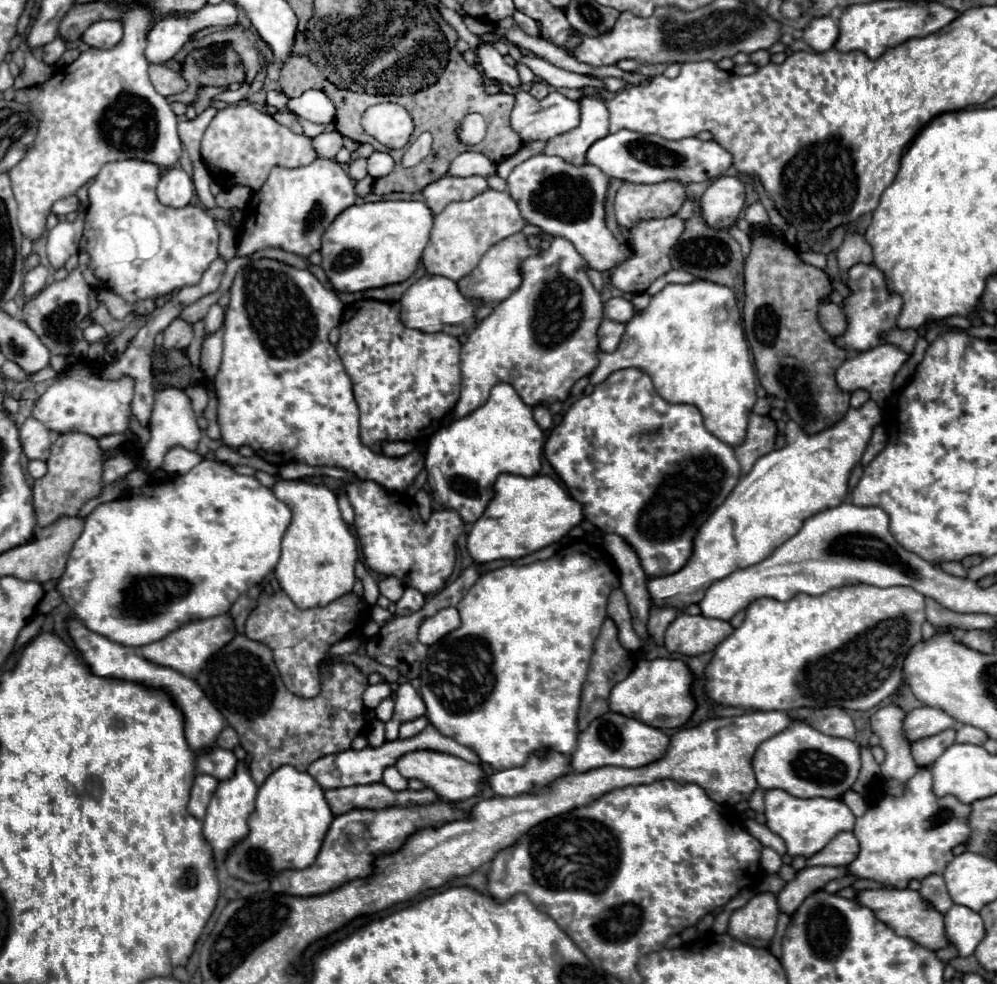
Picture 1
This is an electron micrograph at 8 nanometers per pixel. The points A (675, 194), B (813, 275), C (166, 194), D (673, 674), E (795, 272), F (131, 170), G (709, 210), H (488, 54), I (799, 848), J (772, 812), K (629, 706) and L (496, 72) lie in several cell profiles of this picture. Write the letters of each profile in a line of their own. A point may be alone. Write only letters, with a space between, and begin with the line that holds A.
A
B E
C
D K
F
G
H L
I J

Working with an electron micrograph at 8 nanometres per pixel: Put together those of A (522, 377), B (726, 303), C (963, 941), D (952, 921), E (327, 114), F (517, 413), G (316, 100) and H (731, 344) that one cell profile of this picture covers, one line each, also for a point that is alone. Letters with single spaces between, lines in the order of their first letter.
A
B H
C D
E G
F

